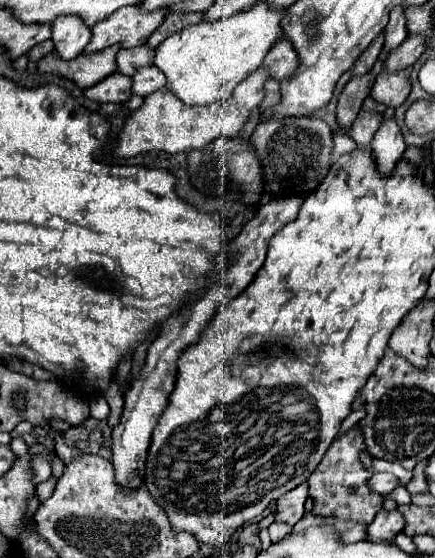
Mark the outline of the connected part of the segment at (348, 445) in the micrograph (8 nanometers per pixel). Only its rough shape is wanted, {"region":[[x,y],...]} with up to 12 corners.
{"region":[[353,425],[309,477],[313,511],[369,523],[383,497],[361,463]]}

